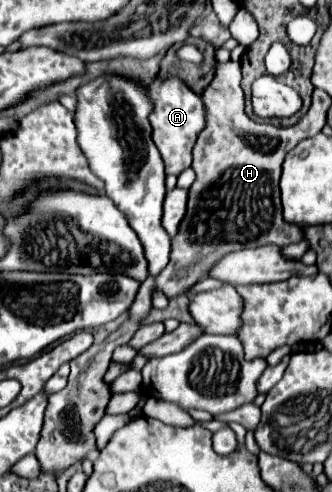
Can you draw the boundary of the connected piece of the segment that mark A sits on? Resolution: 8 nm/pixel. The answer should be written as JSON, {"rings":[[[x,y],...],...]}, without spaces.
{"rings":[[[156,78],[148,86],[148,98],[154,104],[154,110],[148,116],[152,126],[152,140],[158,152],[162,154],[162,160],[166,164],[166,174],[178,176],[182,170],[190,168],[194,142],[202,132],[202,128],[206,128],[204,102],[200,94],[192,92],[190,86],[180,78]]]}

